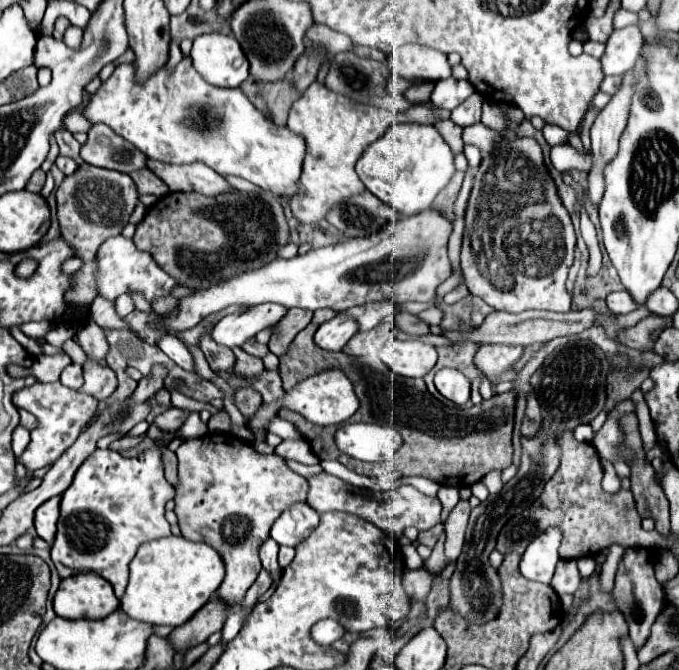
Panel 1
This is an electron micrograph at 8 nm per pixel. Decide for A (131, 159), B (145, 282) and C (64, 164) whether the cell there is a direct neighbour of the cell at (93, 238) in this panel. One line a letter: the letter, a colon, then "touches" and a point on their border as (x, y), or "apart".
A: touches (106, 167)
B: touches (96, 262)
C: touches (73, 171)

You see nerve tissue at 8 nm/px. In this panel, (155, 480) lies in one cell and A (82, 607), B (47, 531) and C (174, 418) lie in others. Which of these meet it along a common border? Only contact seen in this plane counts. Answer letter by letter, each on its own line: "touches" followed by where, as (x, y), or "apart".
A: touches (99, 576)
B: touches (57, 521)
C: touches (169, 430)

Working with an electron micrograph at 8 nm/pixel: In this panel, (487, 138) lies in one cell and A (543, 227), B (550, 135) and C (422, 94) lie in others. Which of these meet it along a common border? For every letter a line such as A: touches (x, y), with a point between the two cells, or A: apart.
A: touches (494, 146)
B: apart
C: apart

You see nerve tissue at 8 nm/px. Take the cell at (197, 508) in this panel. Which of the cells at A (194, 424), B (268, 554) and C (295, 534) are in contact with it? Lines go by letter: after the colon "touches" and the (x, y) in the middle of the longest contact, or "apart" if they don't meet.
A: touches (199, 436)
B: touches (258, 553)
C: touches (282, 512)

